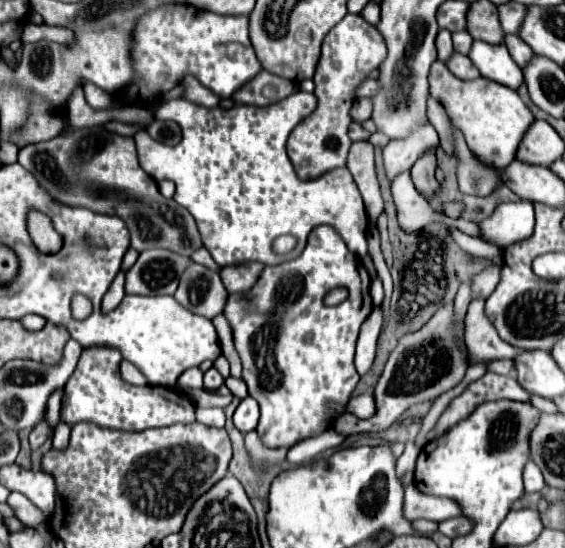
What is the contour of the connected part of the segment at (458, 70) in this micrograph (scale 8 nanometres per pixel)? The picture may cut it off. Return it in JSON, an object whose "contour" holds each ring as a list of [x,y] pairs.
{"contour":[[[454,51],[454,55],[450,57],[450,63],[446,63],[448,69],[452,69],[452,73],[460,79],[476,79],[480,77],[480,71],[472,65],[472,61],[466,55],[458,55]]]}

